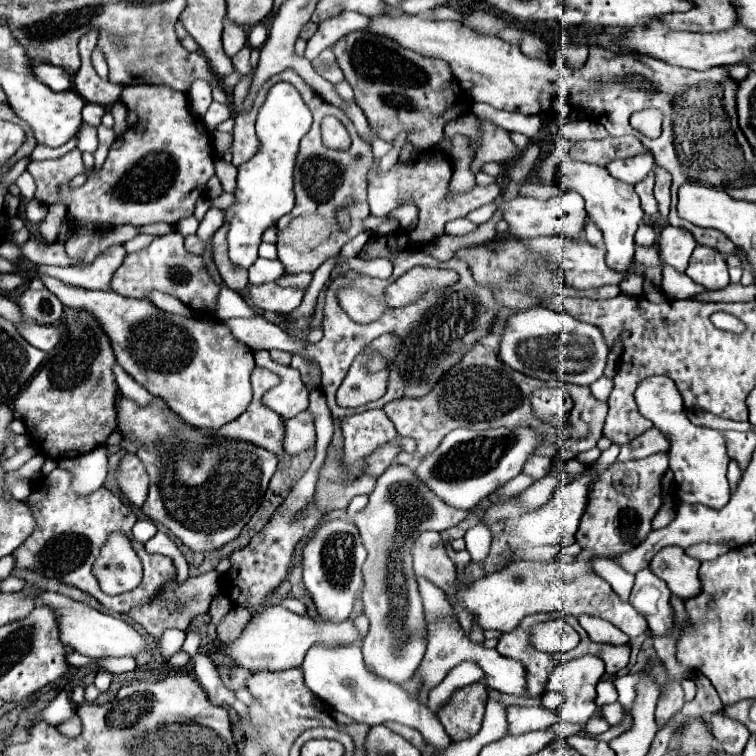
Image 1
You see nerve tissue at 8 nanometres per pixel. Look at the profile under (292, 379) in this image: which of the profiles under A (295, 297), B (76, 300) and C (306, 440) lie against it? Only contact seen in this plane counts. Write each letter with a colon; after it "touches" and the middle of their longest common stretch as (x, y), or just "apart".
A: apart
B: touches (254, 359)
C: touches (296, 415)

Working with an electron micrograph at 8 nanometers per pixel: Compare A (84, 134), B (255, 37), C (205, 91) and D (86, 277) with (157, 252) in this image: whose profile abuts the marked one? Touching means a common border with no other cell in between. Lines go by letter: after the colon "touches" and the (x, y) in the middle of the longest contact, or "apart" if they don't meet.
A: apart
B: apart
C: apart
D: touches (121, 263)

